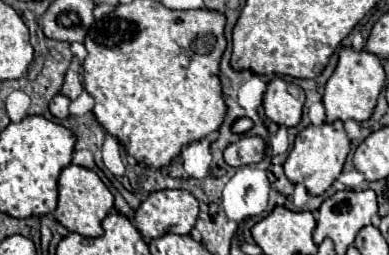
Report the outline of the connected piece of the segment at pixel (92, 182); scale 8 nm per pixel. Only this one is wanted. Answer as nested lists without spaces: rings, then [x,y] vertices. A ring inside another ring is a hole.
[[[69,165],[61,171],[61,177],[59,177],[59,205],[53,213],[53,217],[65,229],[69,229],[73,233],[79,233],[83,237],[101,237],[103,235],[101,221],[111,211],[111,207],[113,207],[113,195],[95,171],[79,167],[79,165]]]

